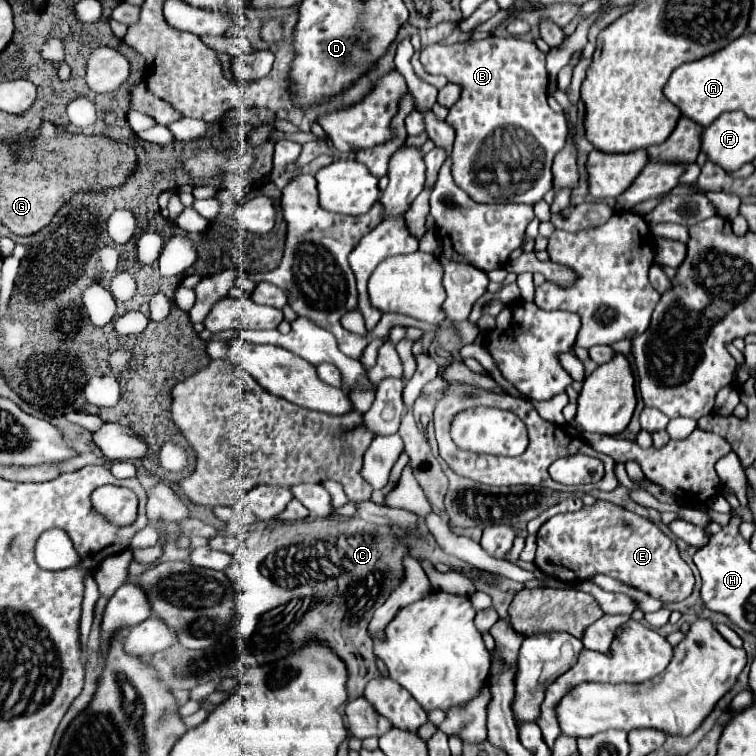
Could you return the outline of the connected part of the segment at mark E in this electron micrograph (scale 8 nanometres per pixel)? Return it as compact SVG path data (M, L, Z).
M597 500L593 506L585 506L579 512L571 514L557 514L551 520L547 520L539 532L537 532L537 556L535 566L555 576L561 582L583 582L593 578L595 574L607 574L619 582L625 582L641 592L647 592L649 596L661 600L661 602L677 602L691 594L695 578L691 568L683 562L679 556L677 546L673 540L669 540L653 522L617 506L611 502Z

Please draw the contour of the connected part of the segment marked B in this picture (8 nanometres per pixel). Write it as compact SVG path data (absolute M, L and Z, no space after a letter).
M489 36L479 42L459 42L453 46L431 44L419 56L429 74L443 74L449 82L461 84L461 96L449 110L445 122L455 130L453 146L453 180L475 202L523 202L535 204L551 190L551 160L563 148L567 138L567 122L563 114L555 114L547 104L547 70L545 54L535 42L507 36Z

